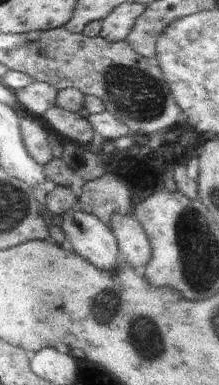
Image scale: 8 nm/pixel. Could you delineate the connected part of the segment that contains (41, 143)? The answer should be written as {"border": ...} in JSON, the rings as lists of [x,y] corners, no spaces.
{"border":[[[23,113],[20,117],[20,129],[29,156],[40,166],[46,165],[53,158],[51,144],[47,138],[49,131],[43,129],[42,123],[37,118]]]}

